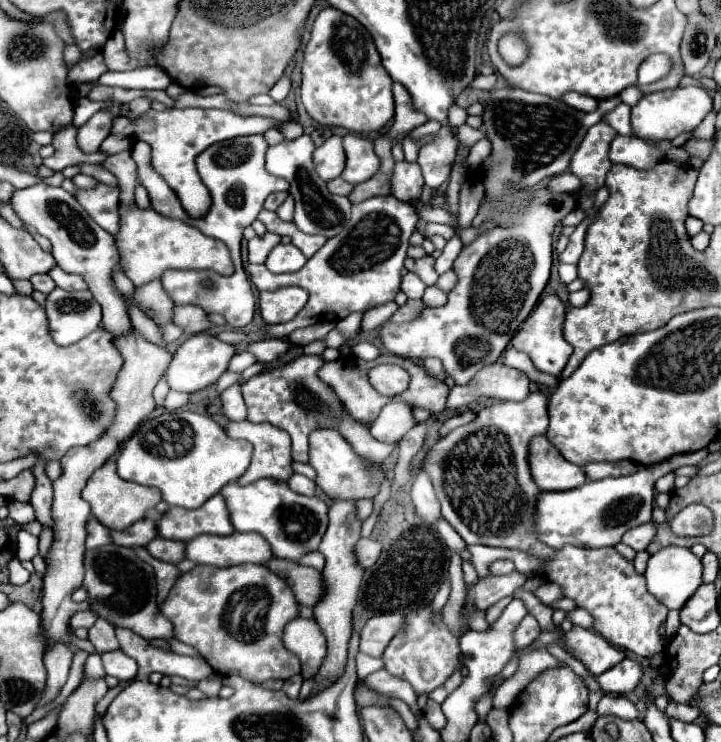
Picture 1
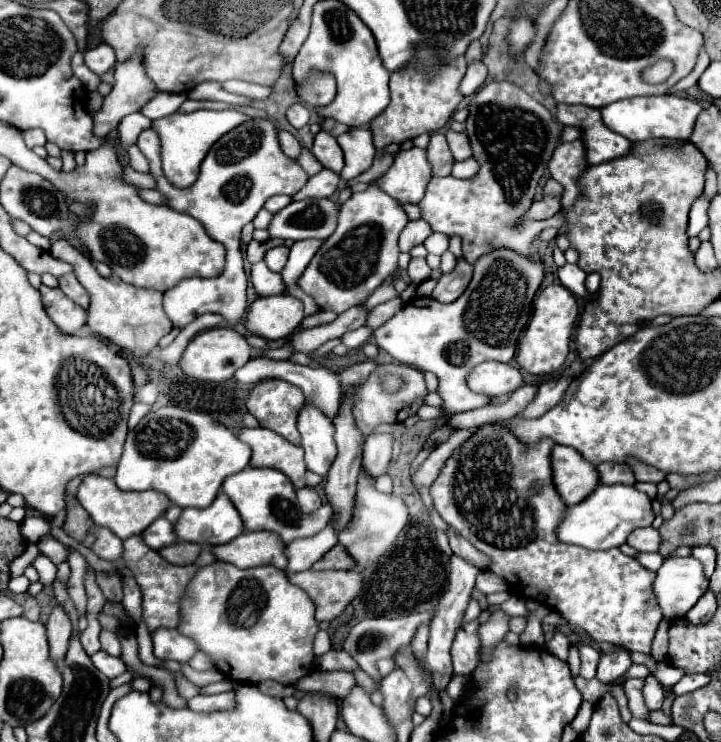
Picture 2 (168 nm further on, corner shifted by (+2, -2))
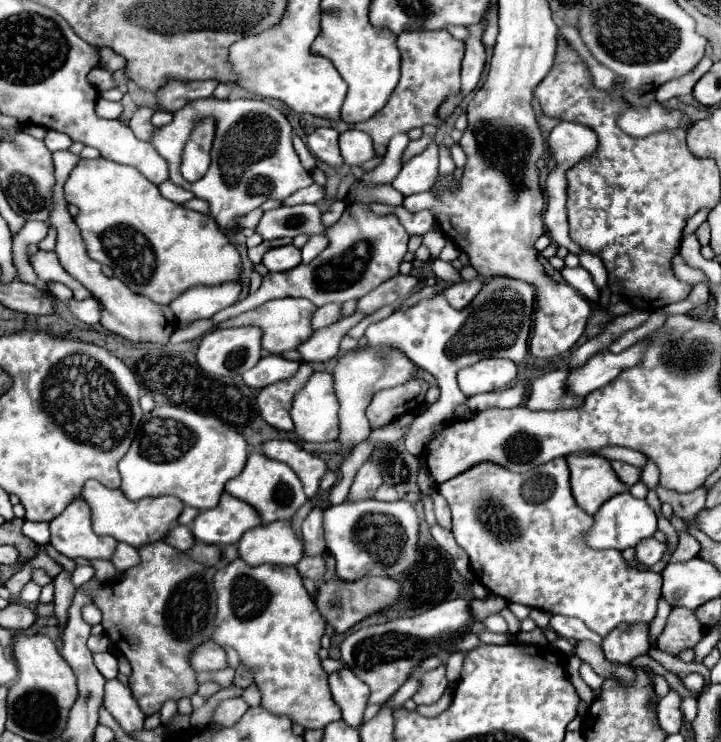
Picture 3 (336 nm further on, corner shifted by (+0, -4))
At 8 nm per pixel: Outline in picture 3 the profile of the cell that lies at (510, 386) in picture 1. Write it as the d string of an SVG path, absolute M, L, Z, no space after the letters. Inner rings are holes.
M487 358L459 370L457 382L463 394L473 396L507 388L509 384L513 384L515 376L517 376L515 362L503 358Z

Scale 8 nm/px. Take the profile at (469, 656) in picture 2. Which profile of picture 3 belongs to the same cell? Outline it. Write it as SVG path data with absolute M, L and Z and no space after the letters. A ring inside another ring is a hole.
M453 652L447 660L447 680L449 684L455 684L459 680L459 672L463 666L463 654L461 652Z

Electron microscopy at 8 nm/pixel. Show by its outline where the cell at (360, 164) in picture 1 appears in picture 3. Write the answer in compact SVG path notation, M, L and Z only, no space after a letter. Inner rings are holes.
M345 130L339 136L339 148L341 148L341 156L345 160L345 164L349 166L361 166L363 162L373 158L373 144L371 138L361 132L361 130Z

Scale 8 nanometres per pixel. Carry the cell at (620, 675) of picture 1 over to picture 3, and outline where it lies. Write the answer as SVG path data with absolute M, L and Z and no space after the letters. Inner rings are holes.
M619 624L615 630L611 630L605 638L603 638L603 652L611 662L621 662L621 664L629 664L633 658L647 654L649 652L649 624Z

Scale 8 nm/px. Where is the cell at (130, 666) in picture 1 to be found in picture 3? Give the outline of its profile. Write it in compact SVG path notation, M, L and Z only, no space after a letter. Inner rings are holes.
M97 652L93 654L93 662L97 670L105 676L105 680L117 678L117 658L111 652Z

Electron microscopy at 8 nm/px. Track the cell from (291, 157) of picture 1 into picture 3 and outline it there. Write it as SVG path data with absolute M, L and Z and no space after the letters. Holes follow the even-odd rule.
M315 204L301 206L279 206L275 210L267 210L255 232L263 240L275 238L295 238L297 234L323 234L325 226L321 224L321 210Z

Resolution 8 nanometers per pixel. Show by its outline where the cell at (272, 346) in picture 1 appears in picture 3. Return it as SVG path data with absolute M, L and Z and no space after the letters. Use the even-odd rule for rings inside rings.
M397 274L391 280L383 282L379 288L371 290L367 296L363 296L359 300L357 310L365 312L365 314L373 314L377 308L387 306L387 304L395 302L397 298L405 296L417 282L419 282L419 278L413 274Z

